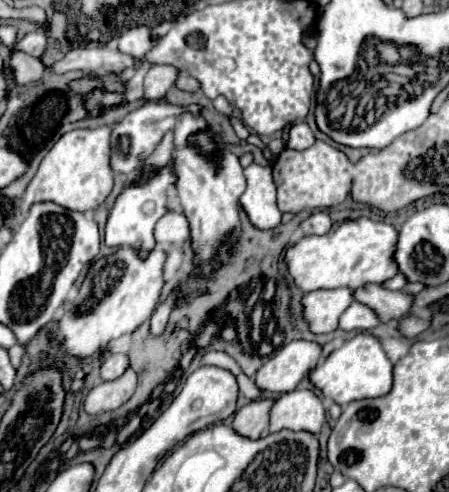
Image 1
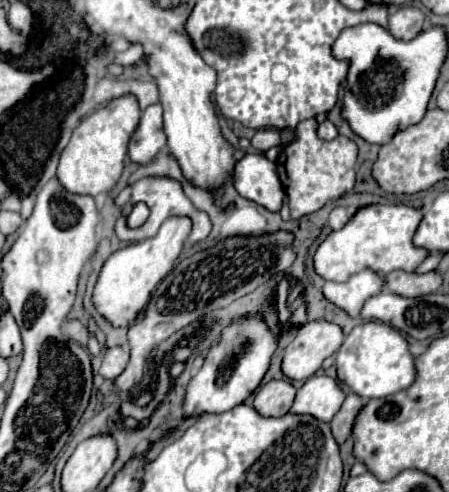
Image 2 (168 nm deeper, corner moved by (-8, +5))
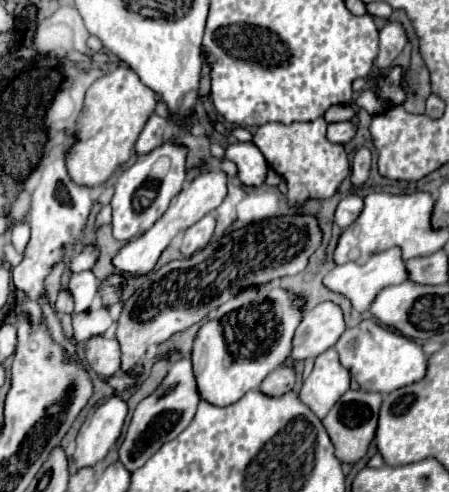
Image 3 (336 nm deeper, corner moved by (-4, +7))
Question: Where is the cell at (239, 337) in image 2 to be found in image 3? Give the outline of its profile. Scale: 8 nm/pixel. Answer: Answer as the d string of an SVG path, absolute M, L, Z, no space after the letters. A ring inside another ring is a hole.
M248 288L238 296L234 296L230 302L222 304L218 308L216 320L206 322L198 330L198 336L192 348L192 364L194 364L194 376L196 376L200 398L214 406L230 406L236 400L240 400L248 390L256 390L260 382L290 356L292 336L302 318L302 310L300 310L302 302L304 300L292 298L282 288L268 288L268 290Z

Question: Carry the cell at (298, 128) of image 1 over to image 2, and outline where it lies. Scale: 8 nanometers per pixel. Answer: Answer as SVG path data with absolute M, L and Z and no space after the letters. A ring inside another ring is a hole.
M324 120L320 124L320 128L318 128L318 136L324 138L324 140L334 140L338 136L338 130L336 130L336 126L330 120Z

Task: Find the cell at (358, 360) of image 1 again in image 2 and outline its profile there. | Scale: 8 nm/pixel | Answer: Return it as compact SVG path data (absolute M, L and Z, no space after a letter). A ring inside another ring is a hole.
M366 322L356 326L336 352L336 368L338 380L356 392L362 400L384 398L406 390L416 378L414 356L408 350L406 338L384 322Z

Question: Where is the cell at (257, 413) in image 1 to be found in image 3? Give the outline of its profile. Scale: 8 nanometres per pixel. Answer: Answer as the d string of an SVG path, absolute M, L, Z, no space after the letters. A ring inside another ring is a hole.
M286 366L270 372L260 384L260 392L266 396L284 396L290 390L294 390L294 370Z

